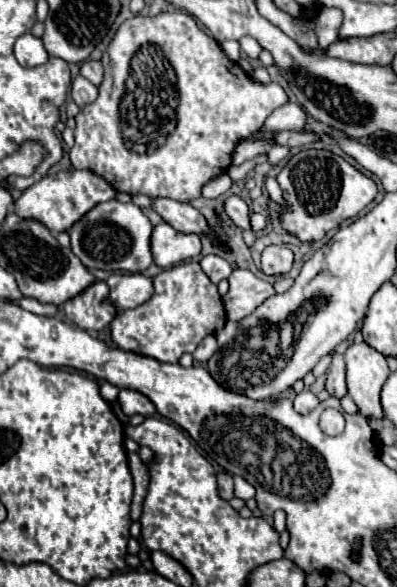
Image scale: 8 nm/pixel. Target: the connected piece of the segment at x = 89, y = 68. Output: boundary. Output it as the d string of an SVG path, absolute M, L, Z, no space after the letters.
M85 61L81 65L81 75L85 79L89 79L93 85L99 87L101 81L103 81L103 65L101 65L101 61Z

